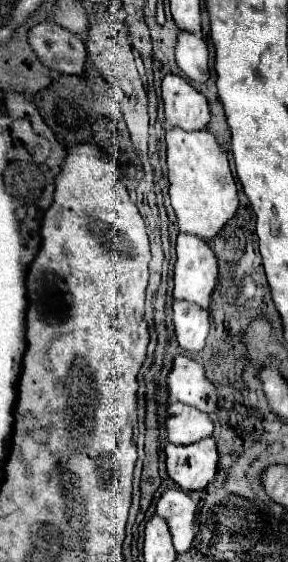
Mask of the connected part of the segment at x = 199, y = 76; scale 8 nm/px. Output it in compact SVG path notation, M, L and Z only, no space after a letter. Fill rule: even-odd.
M180 31L178 45L176 45L176 61L178 61L178 67L186 73L186 77L192 83L200 85L200 83L208 81L210 53L208 53L206 41L200 35Z

